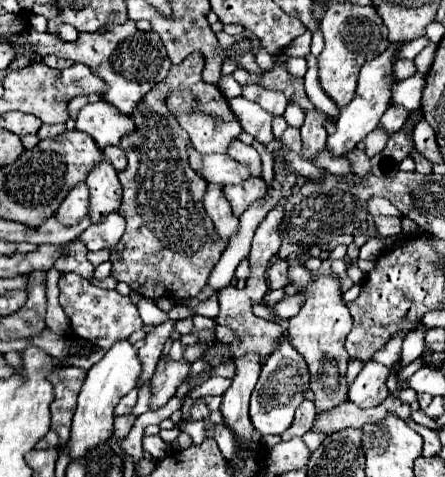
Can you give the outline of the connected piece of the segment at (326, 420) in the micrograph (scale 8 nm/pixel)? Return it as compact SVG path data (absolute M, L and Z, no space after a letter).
M388 396L382 404L372 406L372 408L360 408L352 402L344 402L326 412L320 412L320 414L316 414L316 418L312 422L312 430L314 432L336 432L336 430L342 430L348 426L362 428L364 424L382 420L390 412L394 412L396 416L402 416L402 420L410 418L410 406L398 404L398 400L394 400L394 396Z

